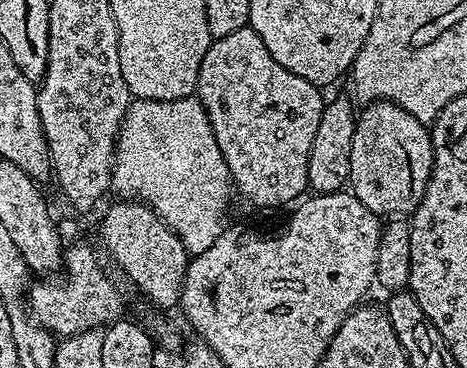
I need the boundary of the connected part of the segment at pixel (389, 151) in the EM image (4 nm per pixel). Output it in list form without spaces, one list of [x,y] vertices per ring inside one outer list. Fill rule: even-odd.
[[[380,100],[372,102],[362,109],[355,123],[353,152],[349,156],[349,168],[351,169],[349,190],[357,200],[361,200],[361,204],[365,204],[365,208],[369,208],[369,212],[387,220],[414,214],[425,196],[434,163],[431,131],[424,122],[409,116],[405,112],[405,108],[401,108],[396,102]]]

